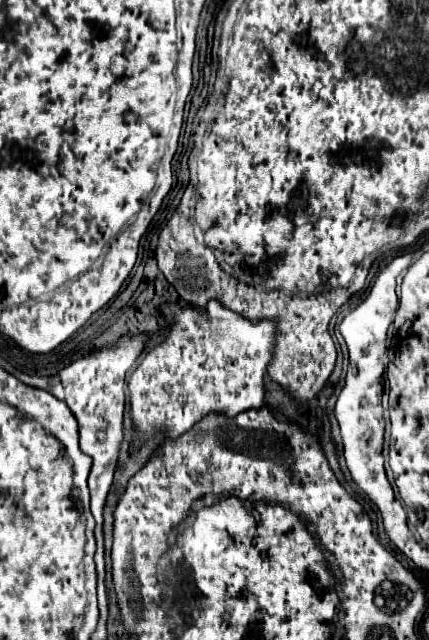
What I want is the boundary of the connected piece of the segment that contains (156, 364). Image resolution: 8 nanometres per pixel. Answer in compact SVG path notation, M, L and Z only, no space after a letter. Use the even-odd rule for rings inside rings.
M209 301L207 309L181 309L179 305L165 303L163 313L173 319L171 333L167 335L165 343L153 347L143 357L127 382L131 395L129 414L135 423L133 447L137 449L159 429L165 429L165 439L183 435L211 411L221 411L229 417L235 417L237 413L243 413L247 409L261 409L265 405L263 375L271 361L271 349L275 347L275 321L251 323L239 313L223 307L219 301Z

